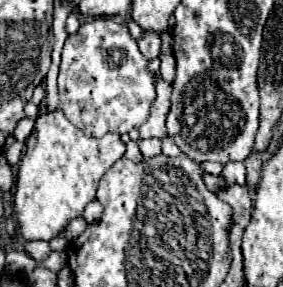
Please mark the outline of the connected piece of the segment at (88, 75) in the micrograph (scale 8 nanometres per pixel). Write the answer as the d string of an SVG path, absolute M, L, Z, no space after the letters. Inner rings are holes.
M97 18L81 24L77 34L67 36L61 66L59 66L59 104L63 114L85 136L101 138L107 132L123 134L139 128L149 118L149 106L155 98L155 74L149 70L149 60L139 52L137 40L129 34L129 28L113 18Z

